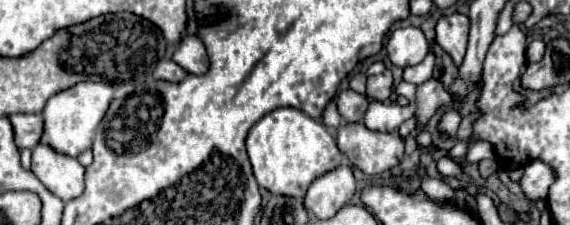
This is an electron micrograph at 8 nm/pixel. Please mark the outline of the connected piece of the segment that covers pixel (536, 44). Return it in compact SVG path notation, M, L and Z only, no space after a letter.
M531 41L529 45L527 45L527 61L537 61L537 59L541 59L541 55L543 55L543 51L545 51L545 43L543 41Z

